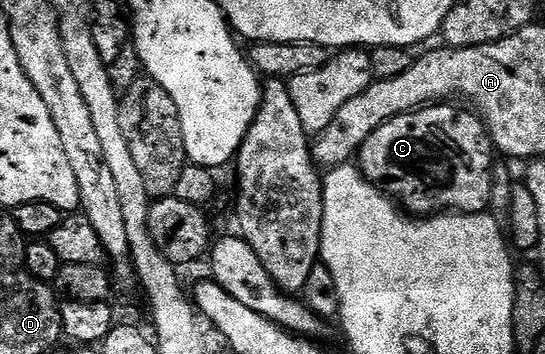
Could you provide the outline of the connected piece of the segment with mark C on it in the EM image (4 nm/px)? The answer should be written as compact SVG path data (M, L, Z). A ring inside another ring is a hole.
M437 103L415 113L398 115L378 127L358 154L358 168L365 179L420 219L449 211L482 213L490 203L494 146L488 138L488 128L471 108L455 109L454 106L452 103Z

